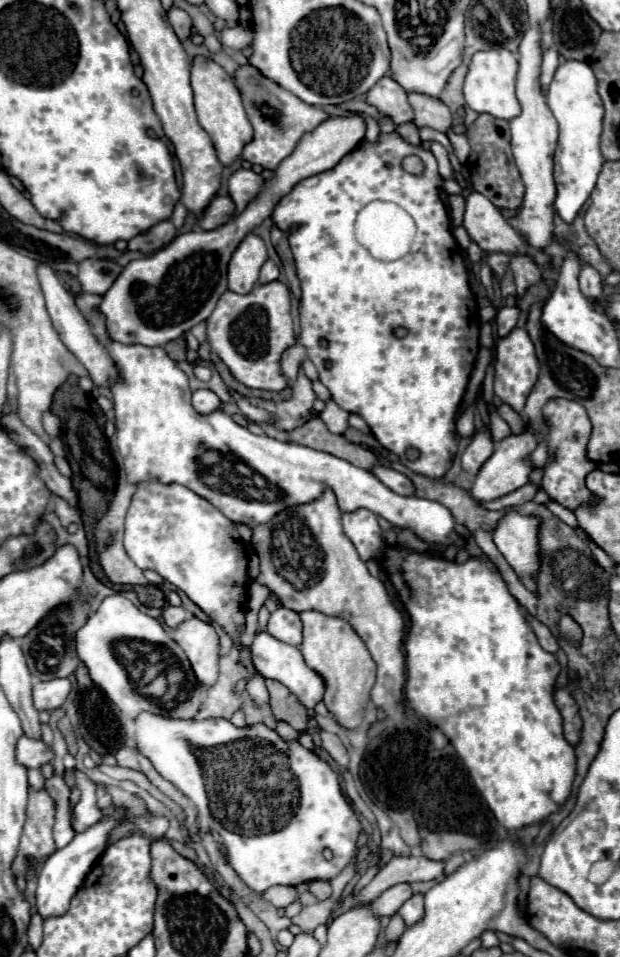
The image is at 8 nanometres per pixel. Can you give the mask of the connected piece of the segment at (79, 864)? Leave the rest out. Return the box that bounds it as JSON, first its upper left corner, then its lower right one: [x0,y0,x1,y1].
[36,816,120,920]

